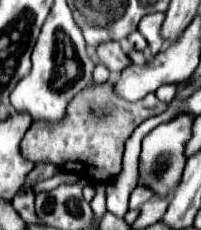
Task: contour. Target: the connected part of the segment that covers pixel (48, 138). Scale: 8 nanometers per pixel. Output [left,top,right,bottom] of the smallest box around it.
[20,81,168,181]

